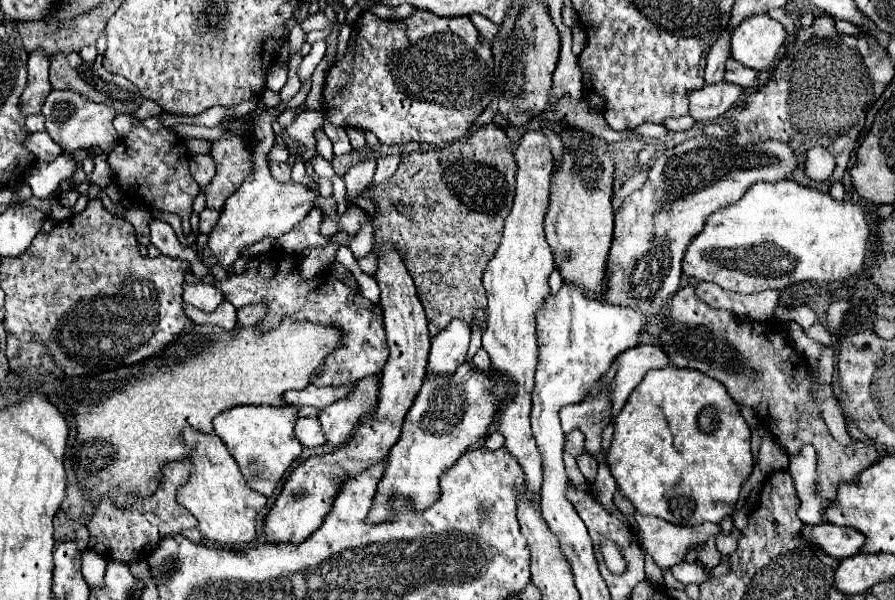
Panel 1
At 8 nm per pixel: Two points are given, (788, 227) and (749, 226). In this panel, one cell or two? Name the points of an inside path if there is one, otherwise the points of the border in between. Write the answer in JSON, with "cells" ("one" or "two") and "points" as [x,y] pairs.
{"cells":"one","points":[[768,228]]}

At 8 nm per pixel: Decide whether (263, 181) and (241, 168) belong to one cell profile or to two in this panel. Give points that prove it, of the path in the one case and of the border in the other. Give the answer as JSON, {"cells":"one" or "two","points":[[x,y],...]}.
{"cells":"two","points":[[220,211],[223,211],[227,198],[232,196],[239,189],[239,186],[254,172],[253,150],[256,139],[253,133]]}

